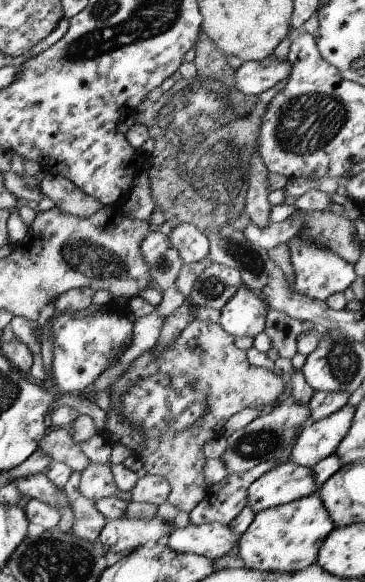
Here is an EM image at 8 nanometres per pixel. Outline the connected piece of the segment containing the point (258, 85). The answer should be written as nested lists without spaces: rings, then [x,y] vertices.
[[[273,53],[260,61],[245,61],[234,72],[234,83],[243,94],[257,96],[279,80],[290,75],[289,61],[277,59]]]

